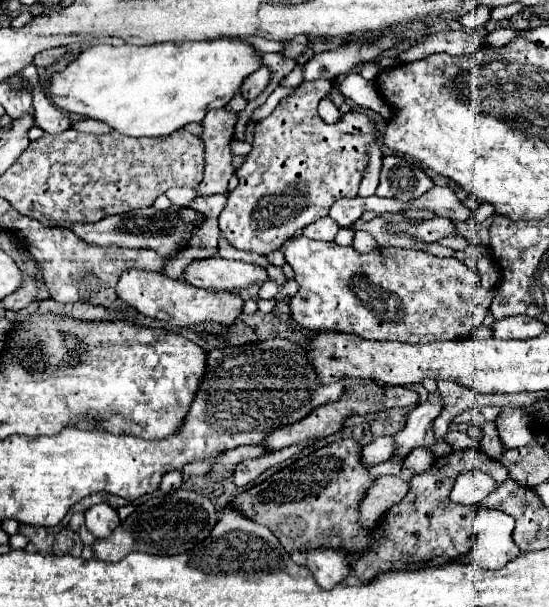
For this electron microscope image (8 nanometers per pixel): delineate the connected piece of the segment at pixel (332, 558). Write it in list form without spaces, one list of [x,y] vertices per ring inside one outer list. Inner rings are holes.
[[[331,548],[311,550],[307,552],[307,568],[323,590],[331,590],[349,576],[351,560],[347,560],[343,552],[331,552]]]

